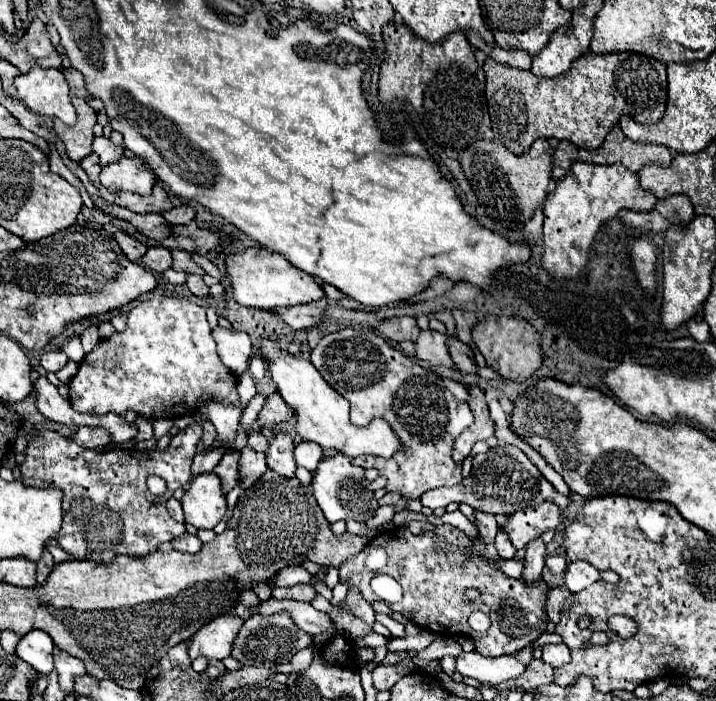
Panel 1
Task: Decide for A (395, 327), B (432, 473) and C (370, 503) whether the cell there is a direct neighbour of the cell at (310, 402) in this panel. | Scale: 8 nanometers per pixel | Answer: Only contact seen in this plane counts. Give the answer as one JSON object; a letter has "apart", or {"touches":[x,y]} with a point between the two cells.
{"A":"apart","B":{"touches":[361,425]},"C":{"touches":[339,452]}}

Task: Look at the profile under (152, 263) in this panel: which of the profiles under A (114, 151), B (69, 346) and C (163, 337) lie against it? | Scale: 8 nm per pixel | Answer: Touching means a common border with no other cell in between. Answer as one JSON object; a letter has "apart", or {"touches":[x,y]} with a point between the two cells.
{"A":"apart","B":"apart","C":"apart"}

